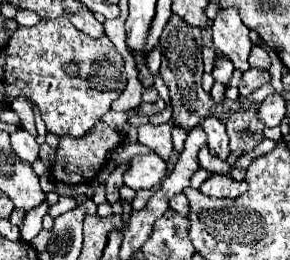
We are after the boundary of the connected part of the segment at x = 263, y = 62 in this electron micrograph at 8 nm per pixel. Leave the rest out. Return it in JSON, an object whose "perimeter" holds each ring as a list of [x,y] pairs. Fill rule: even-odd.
{"perimeter":[[[253,46],[251,56],[249,56],[249,64],[251,64],[253,68],[269,68],[271,60],[269,60],[267,50],[261,48],[261,46]]]}

